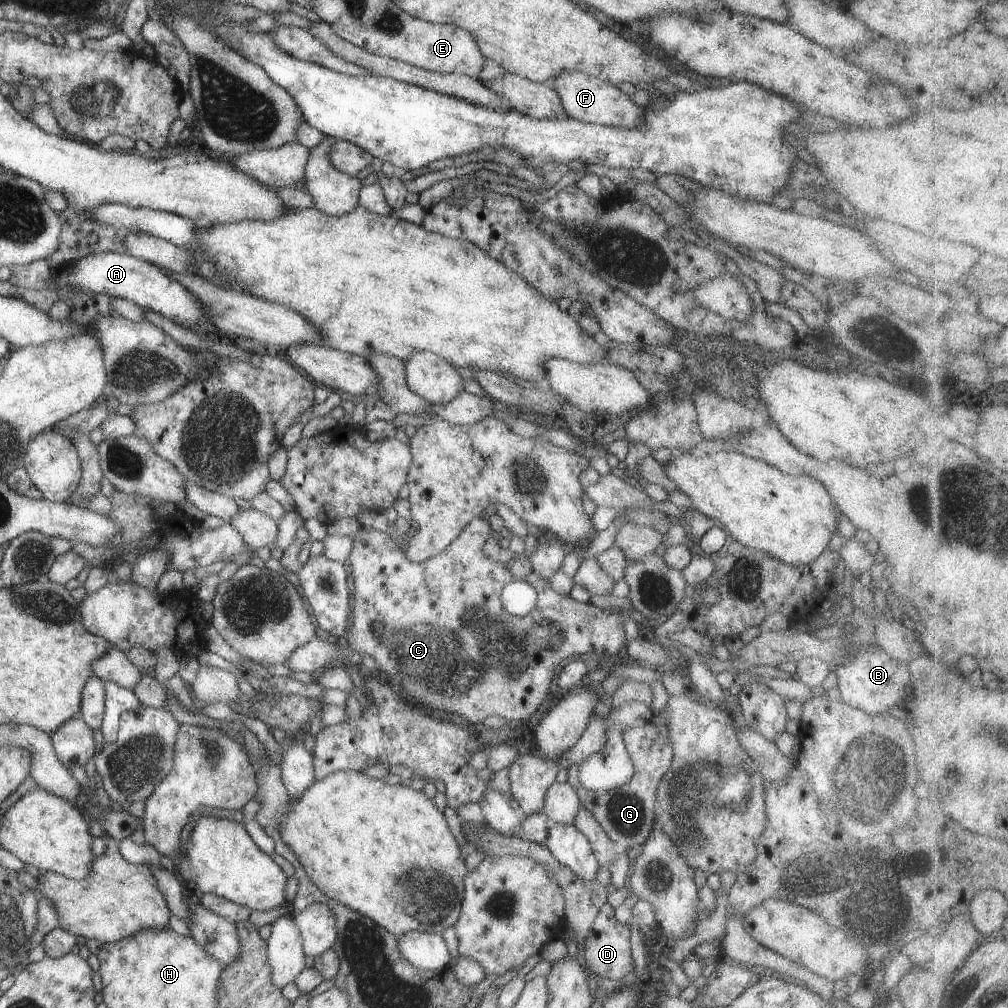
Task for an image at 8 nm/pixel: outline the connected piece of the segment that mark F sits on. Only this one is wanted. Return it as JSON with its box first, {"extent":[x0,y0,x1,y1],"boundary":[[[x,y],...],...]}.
{"extent":[549,71,644,128],"boundary":[[[561,71],[552,78],[549,88],[557,93],[563,110],[572,119],[584,123],[623,128],[631,128],[642,123],[644,108],[633,104],[629,95],[618,90],[615,85],[607,84],[598,78],[577,71]]]}

